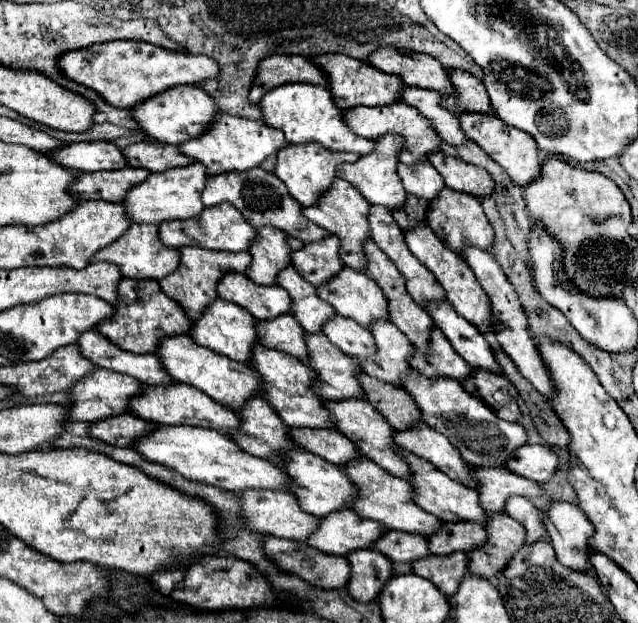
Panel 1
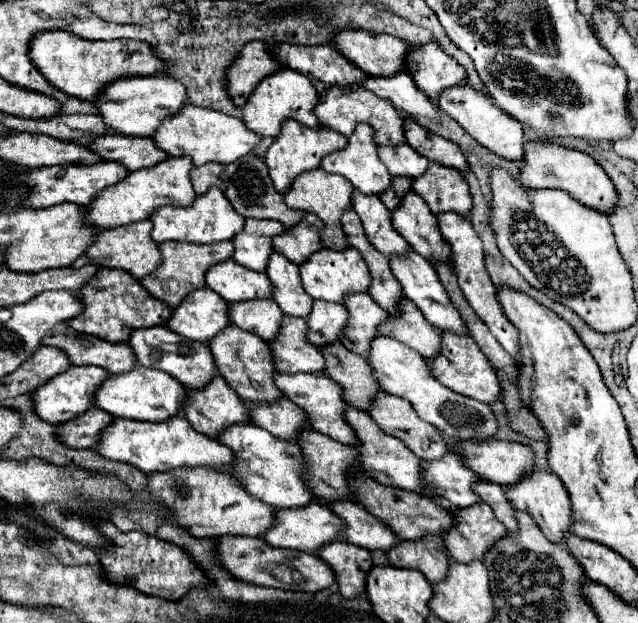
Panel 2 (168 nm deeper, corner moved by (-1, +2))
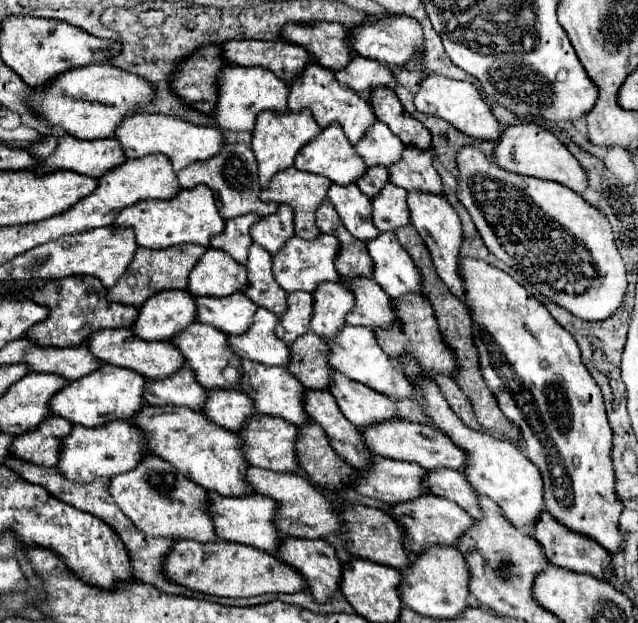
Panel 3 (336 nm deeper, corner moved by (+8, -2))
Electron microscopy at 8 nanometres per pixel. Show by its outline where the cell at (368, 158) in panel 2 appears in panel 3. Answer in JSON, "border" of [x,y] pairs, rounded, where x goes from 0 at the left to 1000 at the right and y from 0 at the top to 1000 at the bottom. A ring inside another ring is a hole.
{"border":[[[517,197],[514,204],[508,204],[498,220],[492,220],[489,226],[483,226],[473,236],[470,246],[461,255],[461,268],[467,268],[470,274],[508,281],[527,297],[549,297],[561,287],[561,281],[567,281],[574,274],[574,265],[571,265],[567,252],[558,249],[549,226],[536,217],[536,207],[530,204],[530,197]]]}

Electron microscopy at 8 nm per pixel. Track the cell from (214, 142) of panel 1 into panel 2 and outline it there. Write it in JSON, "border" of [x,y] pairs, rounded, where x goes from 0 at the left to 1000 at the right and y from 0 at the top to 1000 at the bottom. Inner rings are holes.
{"border":[[[293,169],[287,172],[287,178],[281,178],[281,185],[274,185],[274,191],[262,191],[262,197],[249,204],[249,210],[240,217],[240,226],[268,252],[296,249],[303,255],[303,265],[315,268],[321,262],[365,262],[397,246],[397,239],[409,226],[409,217],[390,210],[381,191],[368,191],[309,169]]]}

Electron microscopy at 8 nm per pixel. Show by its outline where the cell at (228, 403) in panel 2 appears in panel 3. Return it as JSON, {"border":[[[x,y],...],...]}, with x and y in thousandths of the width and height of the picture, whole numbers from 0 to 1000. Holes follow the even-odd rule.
{"border":[[[295,586],[266,602],[263,608],[229,612],[226,644],[235,650],[273,650],[273,653],[298,653],[304,660],[317,660],[323,647],[323,624],[313,621],[304,608],[304,599]]]}

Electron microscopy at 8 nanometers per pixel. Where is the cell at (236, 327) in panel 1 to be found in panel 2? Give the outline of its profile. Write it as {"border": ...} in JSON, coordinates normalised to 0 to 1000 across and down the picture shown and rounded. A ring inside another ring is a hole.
{"border":[[[328,461],[303,467],[277,496],[271,496],[268,512],[262,515],[268,531],[315,551],[328,551],[359,522],[359,486]]]}

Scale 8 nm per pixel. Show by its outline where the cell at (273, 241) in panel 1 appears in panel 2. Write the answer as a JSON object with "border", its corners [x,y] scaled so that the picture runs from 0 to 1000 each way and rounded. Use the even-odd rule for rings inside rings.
{"border":[[[387,352],[381,374],[375,374],[365,384],[368,393],[365,416],[375,425],[406,438],[418,432],[422,409],[428,406],[428,390],[425,390],[428,380],[412,374],[412,355],[415,352]]]}

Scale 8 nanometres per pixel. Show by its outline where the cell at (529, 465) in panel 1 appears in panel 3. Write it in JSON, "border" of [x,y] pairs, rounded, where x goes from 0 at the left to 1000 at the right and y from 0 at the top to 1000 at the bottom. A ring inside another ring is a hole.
{"border":[[[605,673],[596,679],[583,679],[580,685],[564,685],[561,692],[567,695],[567,708],[574,711],[574,717],[580,717],[580,724],[586,724],[586,730],[611,734],[621,740],[655,743],[665,753],[705,750],[712,756],[724,756],[727,750],[730,727],[718,721],[693,692],[674,682],[658,682],[658,679],[636,676],[636,673]]]}

